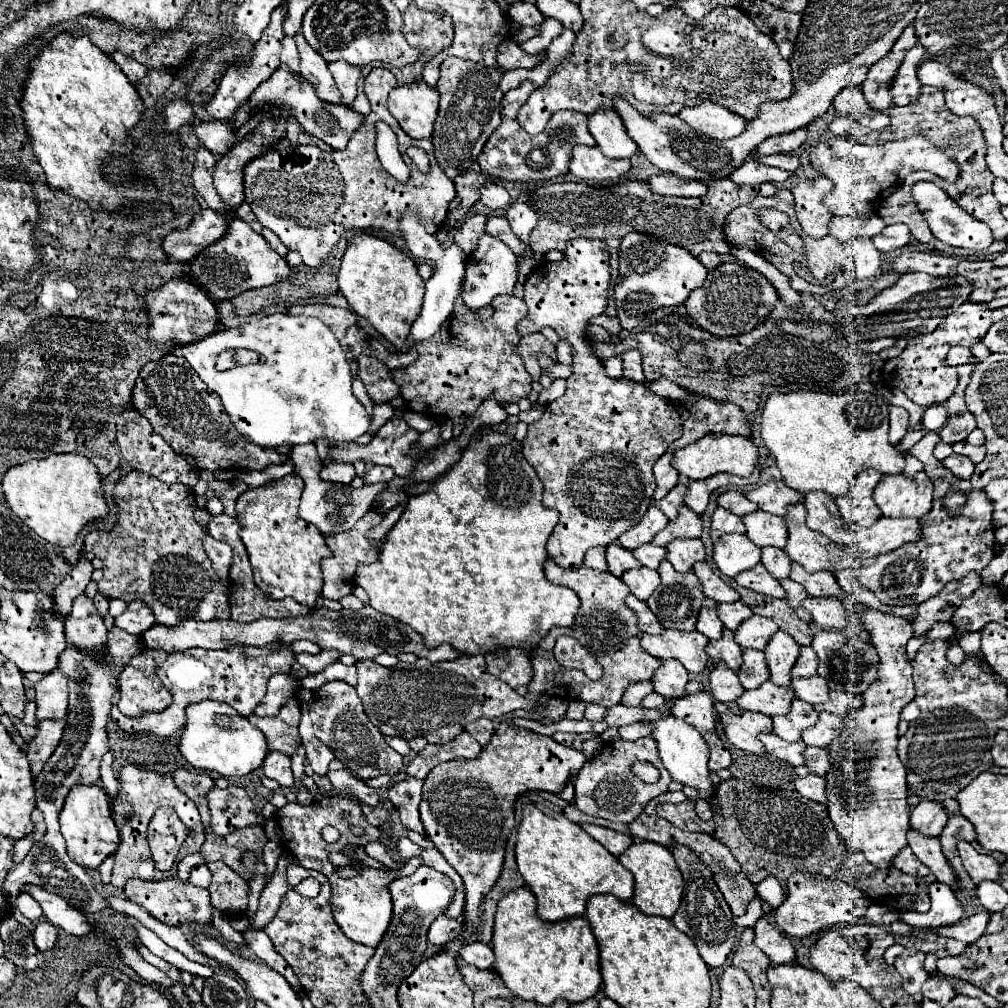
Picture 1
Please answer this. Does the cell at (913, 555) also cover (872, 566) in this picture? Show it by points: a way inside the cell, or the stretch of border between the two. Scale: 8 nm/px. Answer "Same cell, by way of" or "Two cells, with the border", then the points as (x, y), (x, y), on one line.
Same cell, by way of (882, 562)

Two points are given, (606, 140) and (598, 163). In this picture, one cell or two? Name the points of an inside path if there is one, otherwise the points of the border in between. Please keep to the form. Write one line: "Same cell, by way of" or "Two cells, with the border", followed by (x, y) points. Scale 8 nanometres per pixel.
Two cells, with the border (596, 144), (597, 147), (599, 147), (599, 149), (601, 149), (601, 151), (603, 152), (603, 155), (606, 155), (611, 159), (630, 160)

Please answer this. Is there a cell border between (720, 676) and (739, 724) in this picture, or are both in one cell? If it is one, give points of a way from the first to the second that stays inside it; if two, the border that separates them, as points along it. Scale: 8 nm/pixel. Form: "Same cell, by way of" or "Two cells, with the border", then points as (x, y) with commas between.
Two cells, with the border (716, 702), (721, 702), (725, 705), (728, 705), (729, 709), (731, 709), (731, 711), (737, 715), (743, 714), (743, 710)

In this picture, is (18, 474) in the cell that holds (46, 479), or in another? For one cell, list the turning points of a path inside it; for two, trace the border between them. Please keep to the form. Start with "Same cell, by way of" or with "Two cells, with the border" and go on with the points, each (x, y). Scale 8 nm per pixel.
Same cell, by way of (32, 477)

